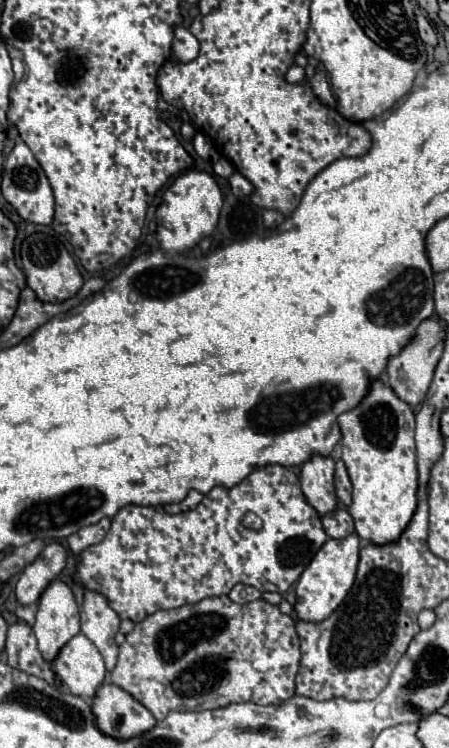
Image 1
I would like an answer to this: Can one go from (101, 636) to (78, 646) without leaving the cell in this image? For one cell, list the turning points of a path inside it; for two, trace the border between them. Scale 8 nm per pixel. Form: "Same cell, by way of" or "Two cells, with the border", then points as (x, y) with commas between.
Two cells, with the border (81, 632), (83, 632), (95, 644), (95, 647), (97, 647), (99, 653), (101, 653), (101, 655), (103, 656), (106, 672), (108, 674)

